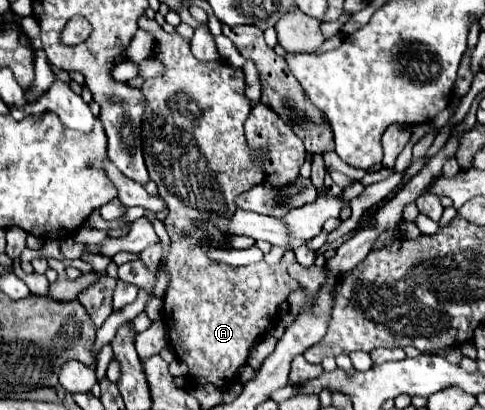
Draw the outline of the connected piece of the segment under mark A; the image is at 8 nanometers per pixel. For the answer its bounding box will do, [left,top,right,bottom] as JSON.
[139,18,297,388]

